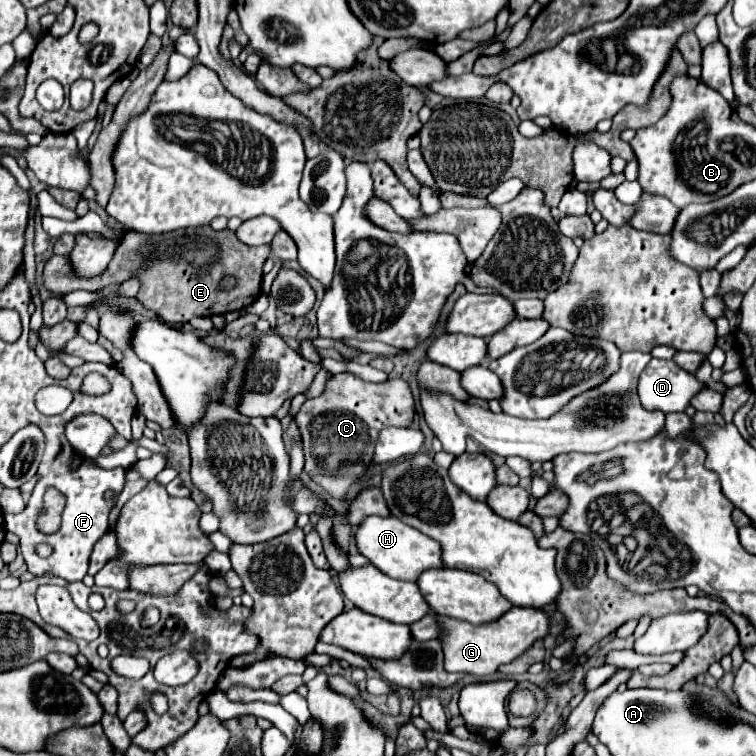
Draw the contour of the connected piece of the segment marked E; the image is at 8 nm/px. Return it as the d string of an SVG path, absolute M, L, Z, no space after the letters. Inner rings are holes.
M211 225L155 235L127 231L107 271L103 271L99 277L81 279L77 273L73 273L69 257L53 255L45 265L43 283L51 293L65 295L77 289L101 291L109 285L139 279L141 287L135 299L147 309L155 311L165 323L181 325L189 323L193 317L213 317L247 309L261 295L261 269L269 255L269 245L247 247L235 237L233 231L215 231ZM223 277L235 277L235 289L221 289Z

